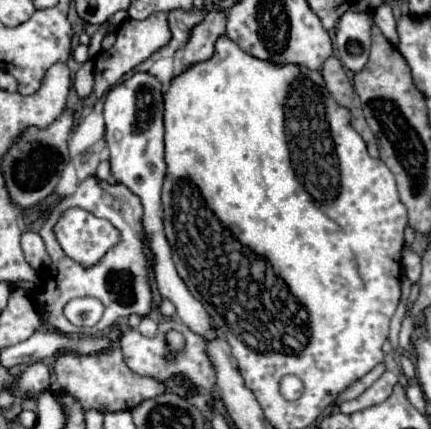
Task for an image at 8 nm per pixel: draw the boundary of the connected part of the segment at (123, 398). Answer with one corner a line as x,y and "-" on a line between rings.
117,329
113,333
109,333
109,337
115,341
115,347
111,353
91,355
91,357
81,357
81,355
73,355
73,353
59,355
55,361
55,375
57,375
55,377
55,393
65,391
65,393
73,395
75,401
79,401
83,409
97,409
101,413
125,411
125,409
129,411
129,409
137,407
141,401
165,393
165,389
167,389
165,381
137,375
125,365
119,343
117,343
119,335
121,333

